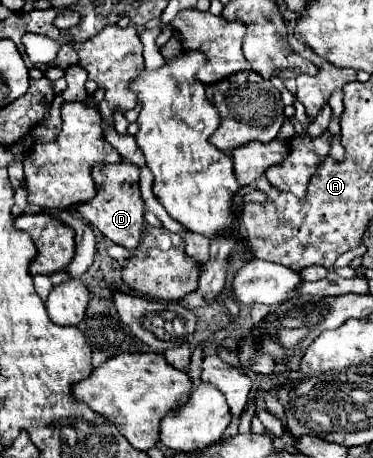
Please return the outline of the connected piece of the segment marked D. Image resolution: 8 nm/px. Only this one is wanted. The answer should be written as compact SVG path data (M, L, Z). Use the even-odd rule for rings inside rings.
M116 163L116 165L94 165L92 177L96 183L96 197L88 203L80 203L76 211L94 227L102 231L104 237L110 241L126 247L126 249L136 249L142 239L142 229L144 229L144 199L140 197L140 169L134 167L132 163Z

